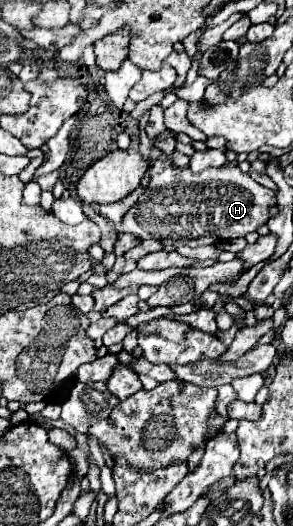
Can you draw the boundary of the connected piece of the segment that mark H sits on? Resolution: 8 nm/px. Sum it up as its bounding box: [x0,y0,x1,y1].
[122,140,276,248]

